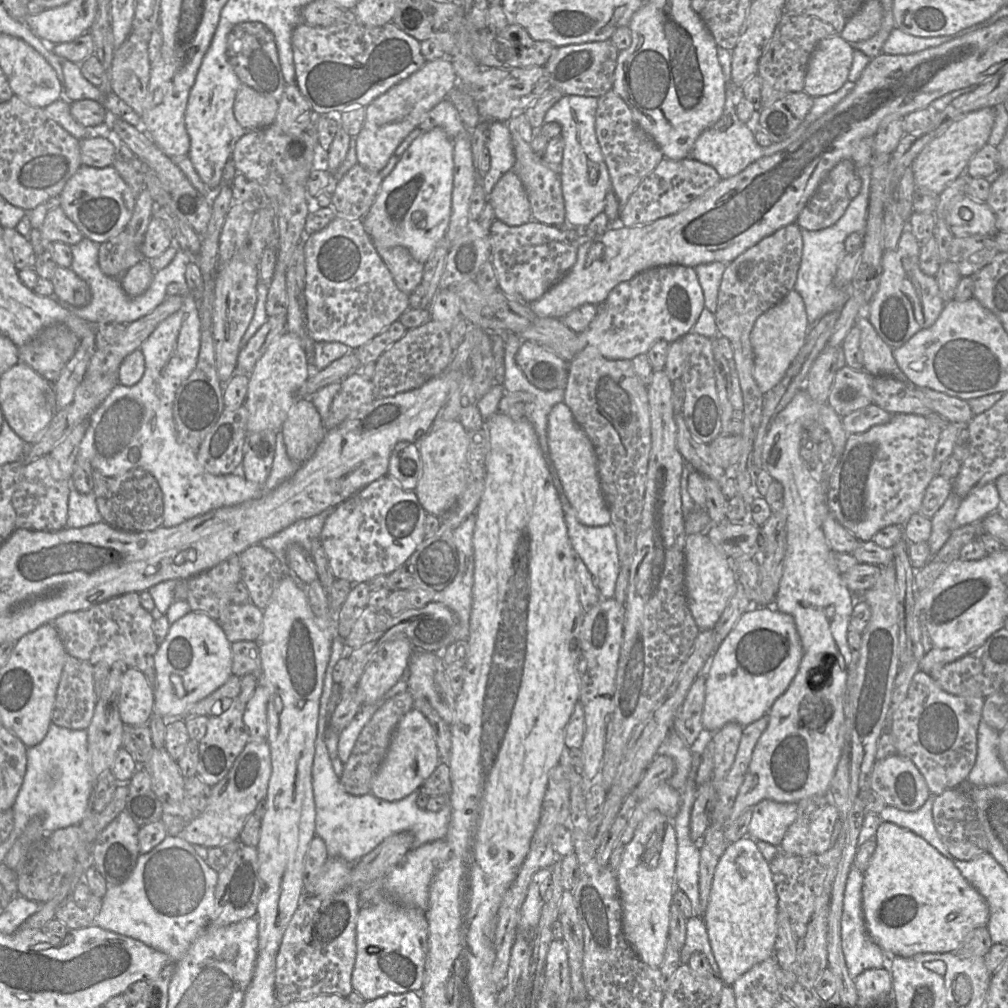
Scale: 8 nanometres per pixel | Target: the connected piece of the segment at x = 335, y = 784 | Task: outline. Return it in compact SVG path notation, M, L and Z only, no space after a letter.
M335 637L332 642L331 654L325 671L323 690L320 697L317 736L312 765L312 790L316 811L315 835L324 841L330 858L341 858L347 863L355 863L371 852L387 837L399 832L406 831L413 835L412 848L444 839L448 831L452 809L449 795L446 803L439 811L430 812L417 806L416 799L419 790L415 790L399 801L388 802L377 798L371 793L354 796L347 793L342 787L340 777L336 776L328 755L324 742L324 730L327 726L327 706L334 685L332 678L333 669L342 657L342 652L347 652L347 650L348 647L343 640Z

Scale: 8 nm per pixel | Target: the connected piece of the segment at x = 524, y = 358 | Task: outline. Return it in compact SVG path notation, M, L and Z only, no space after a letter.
M523 341L515 361L527 380L538 389L566 388L569 362L544 347L532 341Z

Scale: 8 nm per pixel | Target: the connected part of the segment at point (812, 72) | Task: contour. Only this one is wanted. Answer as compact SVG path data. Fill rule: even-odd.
M839 34L822 39L809 58L804 92L814 98L838 91L848 81L853 50Z

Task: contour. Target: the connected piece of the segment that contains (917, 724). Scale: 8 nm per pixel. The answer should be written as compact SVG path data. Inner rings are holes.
M917 671L909 685L905 700L893 713L890 733L897 754L910 759L924 777L930 793L940 795L948 789L964 786L977 757L977 732L982 720L985 698L952 695L944 691L926 672Z

